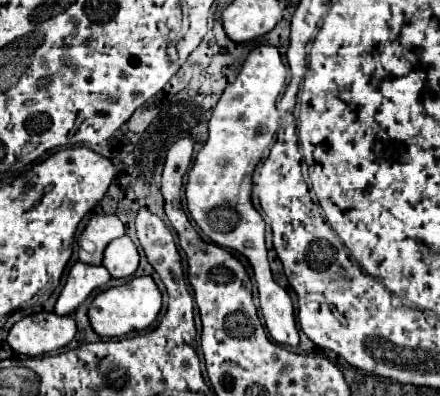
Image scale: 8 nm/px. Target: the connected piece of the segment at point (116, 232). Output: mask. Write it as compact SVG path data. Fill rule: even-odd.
M96 215L88 221L84 233L78 239L78 255L82 263L102 265L104 249L110 241L124 235L124 225L116 215Z

